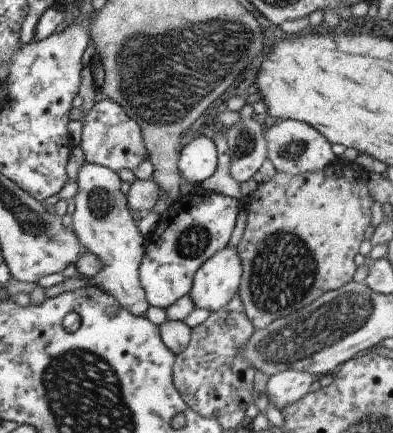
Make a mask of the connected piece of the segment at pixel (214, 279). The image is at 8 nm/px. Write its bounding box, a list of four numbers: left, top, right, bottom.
[187,246,240,313]

